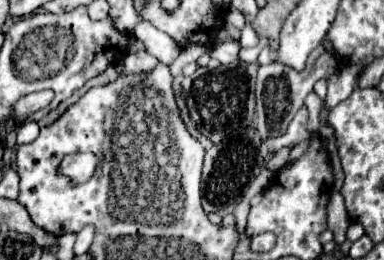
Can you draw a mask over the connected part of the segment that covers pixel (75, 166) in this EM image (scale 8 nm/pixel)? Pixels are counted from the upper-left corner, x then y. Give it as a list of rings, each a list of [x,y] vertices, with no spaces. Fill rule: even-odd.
[[[74,153],[74,155],[66,155],[58,167],[60,175],[68,177],[70,183],[78,185],[84,183],[86,179],[90,179],[90,175],[94,175],[94,171],[98,169],[100,159],[94,153]]]

